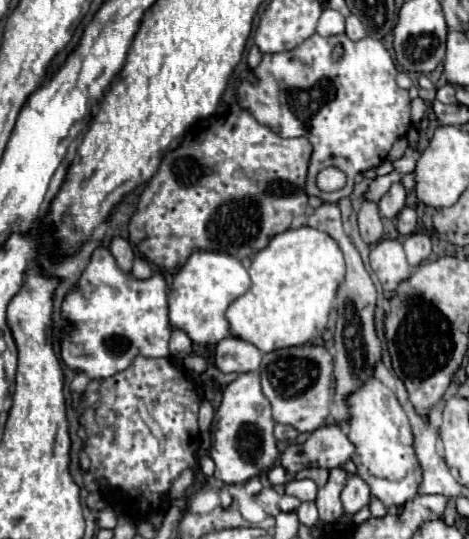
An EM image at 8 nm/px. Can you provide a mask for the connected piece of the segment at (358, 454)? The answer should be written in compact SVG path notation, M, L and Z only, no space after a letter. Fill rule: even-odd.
M377 378L367 380L367 384L359 392L351 394L347 402L351 412L347 436L355 444L351 460L357 466L357 474L369 484L371 494L379 498L387 510L397 510L419 494L423 476L413 450L413 432L409 418L395 394Z

